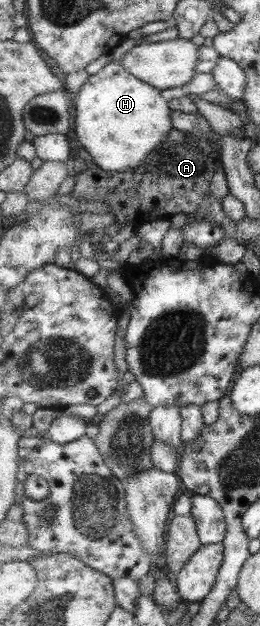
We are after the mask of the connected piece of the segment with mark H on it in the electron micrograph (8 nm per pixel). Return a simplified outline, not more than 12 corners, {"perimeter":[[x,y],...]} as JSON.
{"perimeter":[[119,60],[73,102],[78,140],[103,170],[145,168],[169,102]]}

